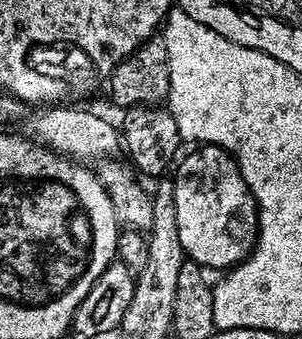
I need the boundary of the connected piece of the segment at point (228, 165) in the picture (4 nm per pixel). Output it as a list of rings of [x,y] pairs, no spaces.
[[[203,145],[191,153],[195,156],[195,203],[199,203],[199,211],[203,211],[203,262],[199,266],[230,269],[250,255],[259,236],[259,211],[255,208],[255,198],[228,151]]]

